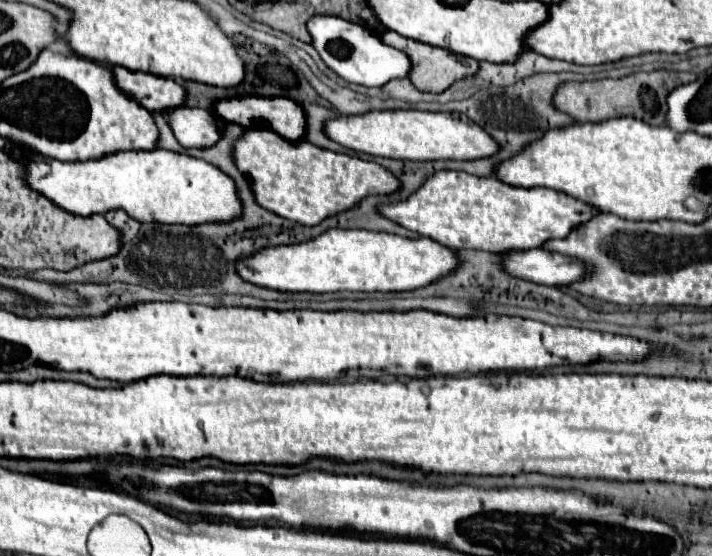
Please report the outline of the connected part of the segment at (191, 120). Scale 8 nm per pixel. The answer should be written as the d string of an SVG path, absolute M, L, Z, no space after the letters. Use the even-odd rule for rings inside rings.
M177 107L167 113L169 125L183 147L209 147L221 139L225 123L211 111L195 107Z

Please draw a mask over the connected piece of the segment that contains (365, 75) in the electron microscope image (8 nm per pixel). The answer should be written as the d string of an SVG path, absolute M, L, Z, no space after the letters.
M313 17L307 27L313 35L313 47L319 51L321 59L349 83L365 87L383 87L393 79L405 79L411 71L411 59L403 51L385 45L379 35L357 23L339 17Z

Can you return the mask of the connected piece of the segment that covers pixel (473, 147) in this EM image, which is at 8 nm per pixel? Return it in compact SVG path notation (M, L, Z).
M369 111L355 117L337 117L327 121L325 133L339 145L353 149L357 153L367 153L373 157L391 159L411 159L411 161L475 161L491 157L499 151L497 141L485 133L477 123L469 121L461 113L431 113L431 111Z

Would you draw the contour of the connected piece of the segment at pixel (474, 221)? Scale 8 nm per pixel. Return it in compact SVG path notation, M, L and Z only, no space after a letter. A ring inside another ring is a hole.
M439 171L433 177L429 177L407 201L383 205L381 213L411 229L417 231L423 237L429 237L441 245L449 245L451 249L481 249L491 253L509 253L509 251L527 251L535 247L543 247L545 241L551 239L565 239L575 227L587 223L593 219L593 215L599 215L601 211L589 203L583 203L575 197L569 197L561 191L553 191L547 187L511 187L497 177L475 177L465 171Z

